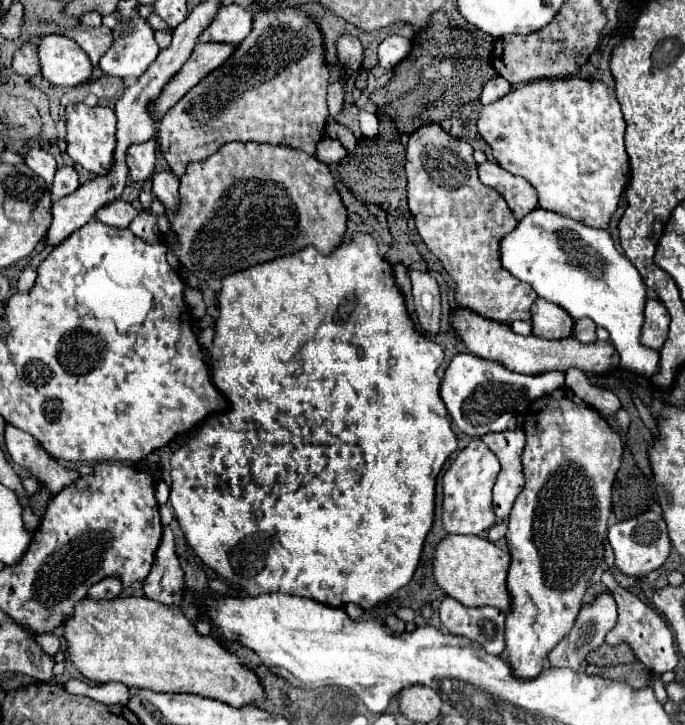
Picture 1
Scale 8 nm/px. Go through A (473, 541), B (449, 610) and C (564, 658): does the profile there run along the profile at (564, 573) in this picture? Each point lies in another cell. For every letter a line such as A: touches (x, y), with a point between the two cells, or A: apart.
A: touches (506, 581)
B: touches (504, 631)
C: touches (564, 636)

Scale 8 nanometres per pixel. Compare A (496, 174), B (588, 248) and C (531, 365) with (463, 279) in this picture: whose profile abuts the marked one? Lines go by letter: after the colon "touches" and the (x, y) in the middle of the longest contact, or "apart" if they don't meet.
A: touches (497, 192)
B: touches (505, 268)
C: touches (482, 316)

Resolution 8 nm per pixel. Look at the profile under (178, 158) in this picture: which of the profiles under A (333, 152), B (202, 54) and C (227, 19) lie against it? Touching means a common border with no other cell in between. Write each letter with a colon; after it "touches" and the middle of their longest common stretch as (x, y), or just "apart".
A: touches (316, 145)
B: touches (197, 83)
C: touches (250, 31)

